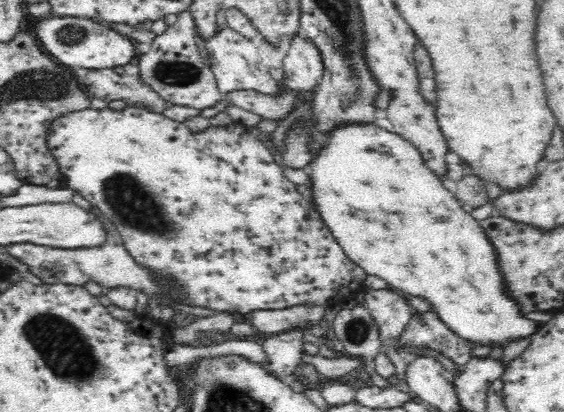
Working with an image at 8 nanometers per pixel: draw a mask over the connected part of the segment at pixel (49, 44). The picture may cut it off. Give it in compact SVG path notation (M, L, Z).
M45 16L37 18L30 28L39 44L53 56L57 62L76 68L89 68L95 71L104 68L125 66L137 56L136 43L110 27L99 24L92 19L81 17Z

